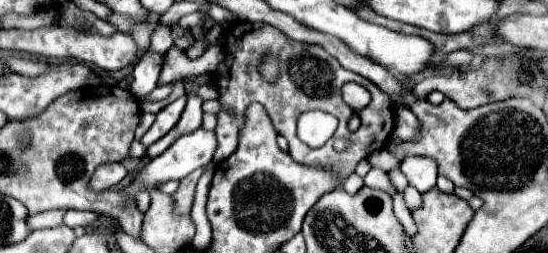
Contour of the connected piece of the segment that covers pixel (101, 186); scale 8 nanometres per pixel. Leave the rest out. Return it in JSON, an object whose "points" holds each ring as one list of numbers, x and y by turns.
{"points":[[104,163,94,171,94,175,90,179,90,189,98,191,98,193,106,191,106,189,118,185,126,177,126,173,128,171,122,163]]}

